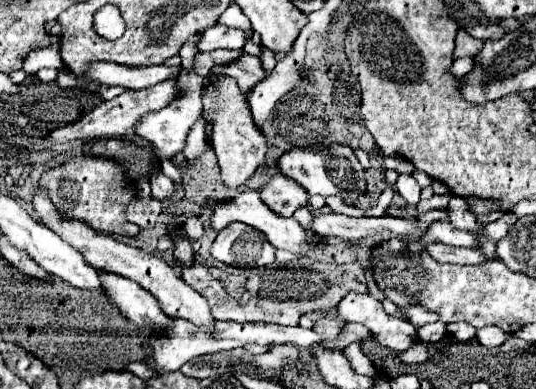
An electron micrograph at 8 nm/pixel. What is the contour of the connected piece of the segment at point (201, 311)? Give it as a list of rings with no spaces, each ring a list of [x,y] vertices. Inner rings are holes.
[[[37,188],[33,192],[33,200],[31,200],[31,206],[33,210],[39,214],[41,222],[51,228],[55,234],[61,236],[61,240],[65,240],[67,244],[71,244],[77,252],[81,252],[81,256],[85,258],[87,264],[91,264],[93,268],[99,268],[99,270],[107,270],[107,272],[115,272],[123,278],[129,278],[133,282],[137,282],[141,288],[145,288],[147,292],[151,292],[155,296],[155,300],[159,302],[161,310],[165,310],[167,316],[171,318],[183,318],[191,324],[215,324],[217,320],[213,318],[211,314],[211,308],[209,308],[209,302],[197,294],[191,286],[185,284],[185,280],[181,276],[177,276],[175,268],[171,268],[169,264],[165,264],[161,258],[157,258],[155,254],[149,254],[145,250],[139,250],[139,248],[133,248],[133,246],[127,246],[123,242],[117,242],[115,238],[107,236],[107,234],[101,234],[97,230],[93,230],[87,222],[83,220],[67,220],[59,214],[59,210],[55,208],[55,204],[51,202],[49,194],[45,188]]]

